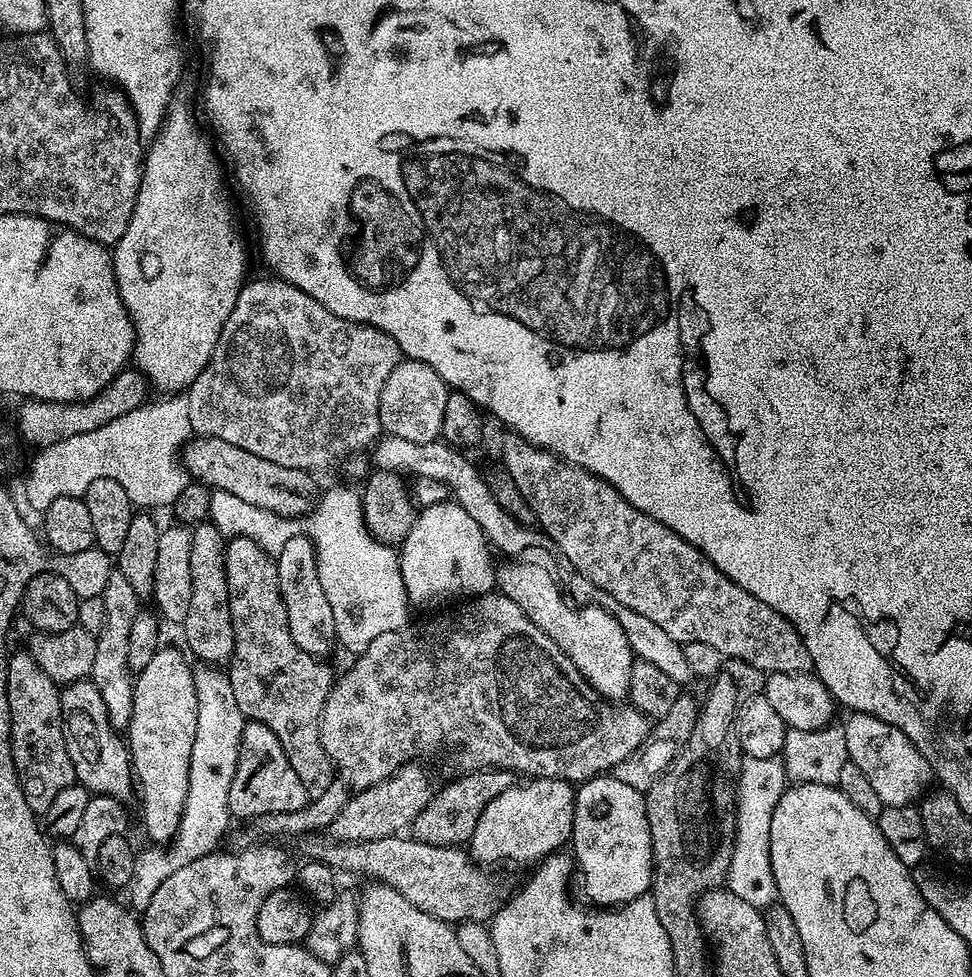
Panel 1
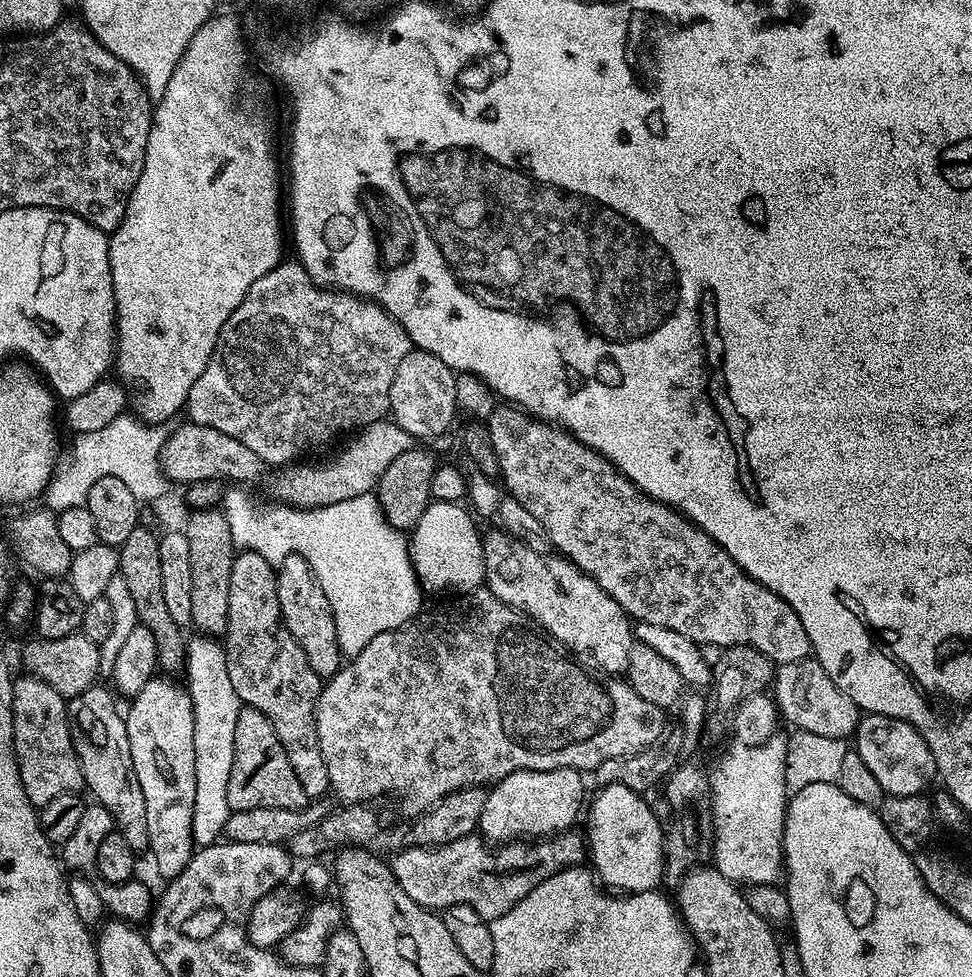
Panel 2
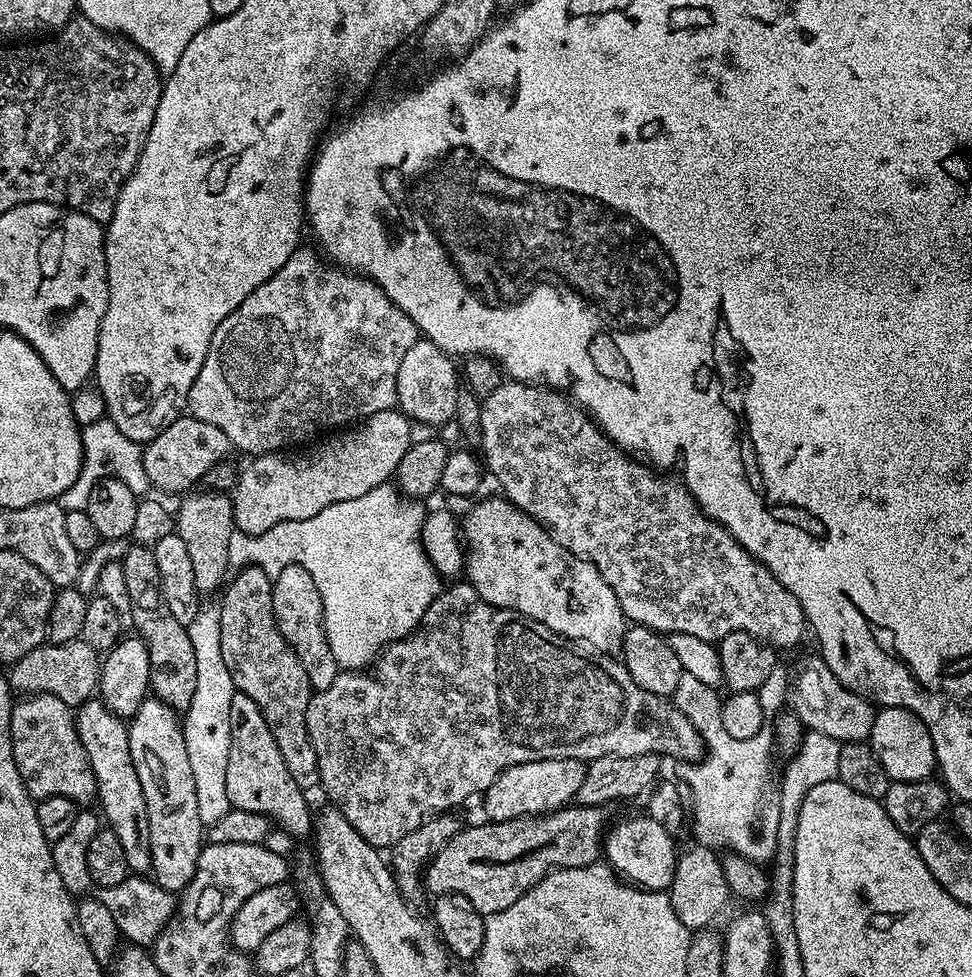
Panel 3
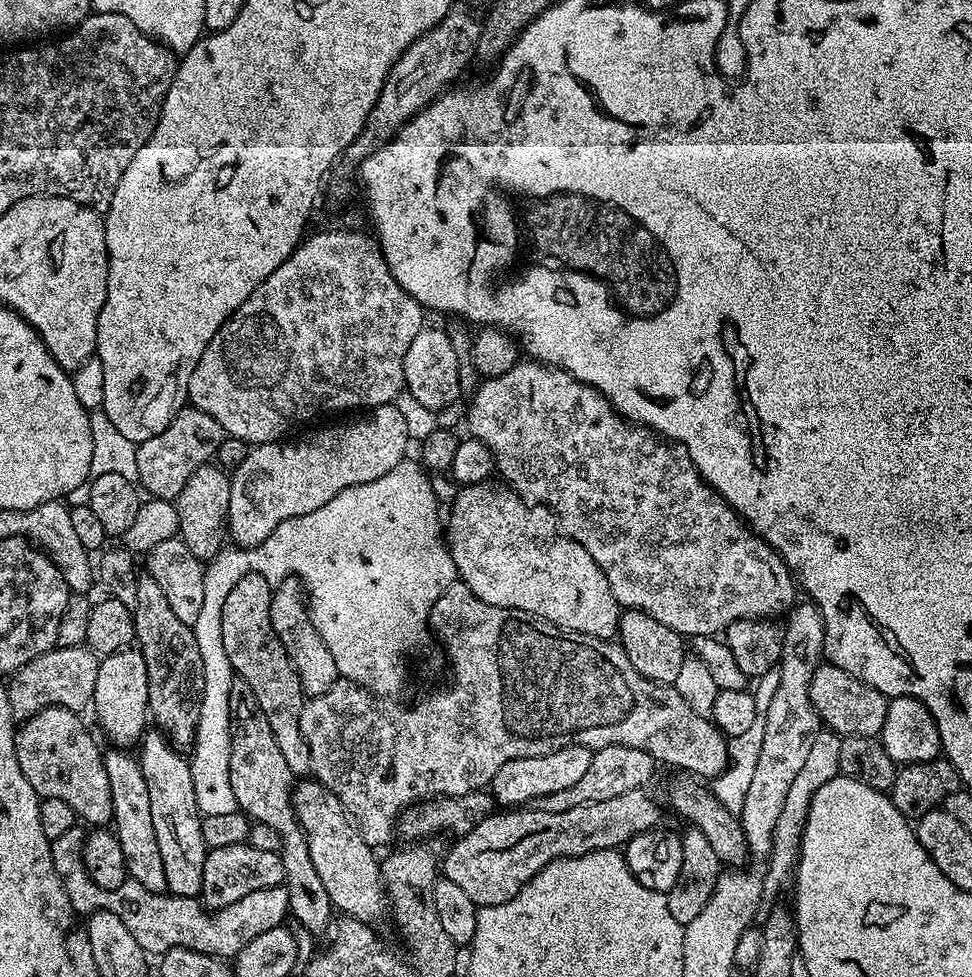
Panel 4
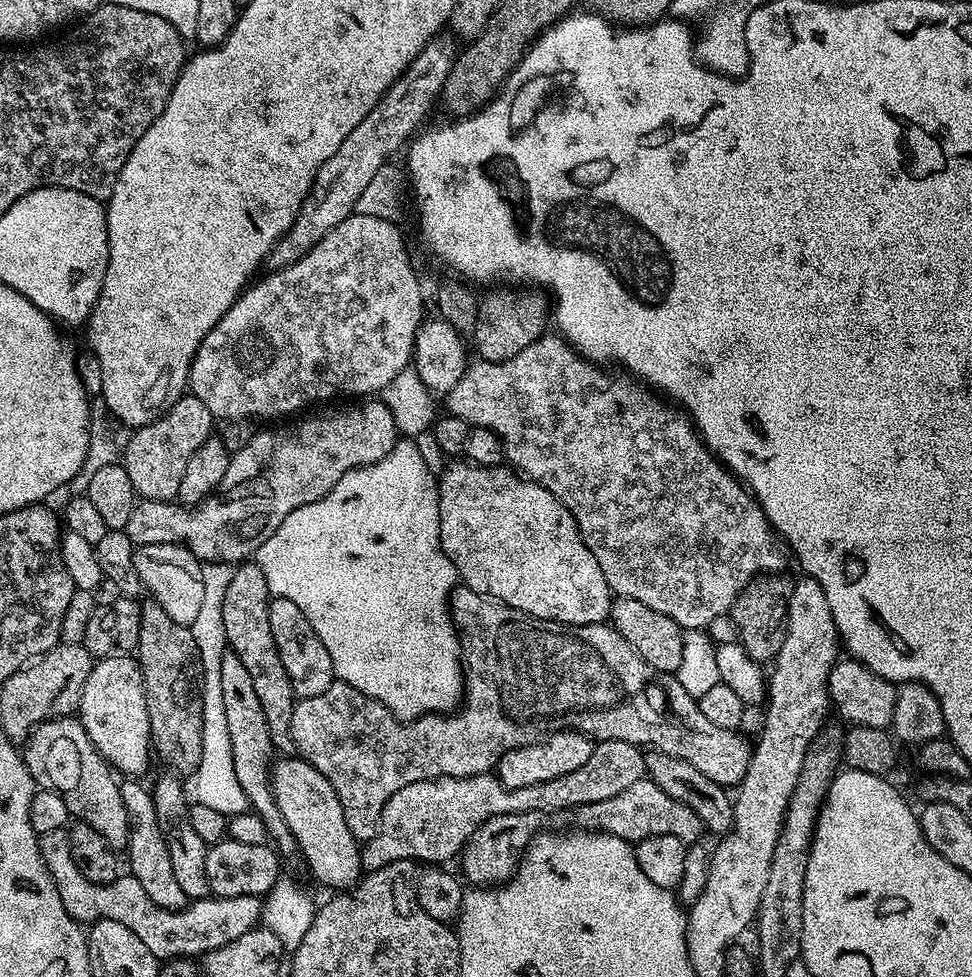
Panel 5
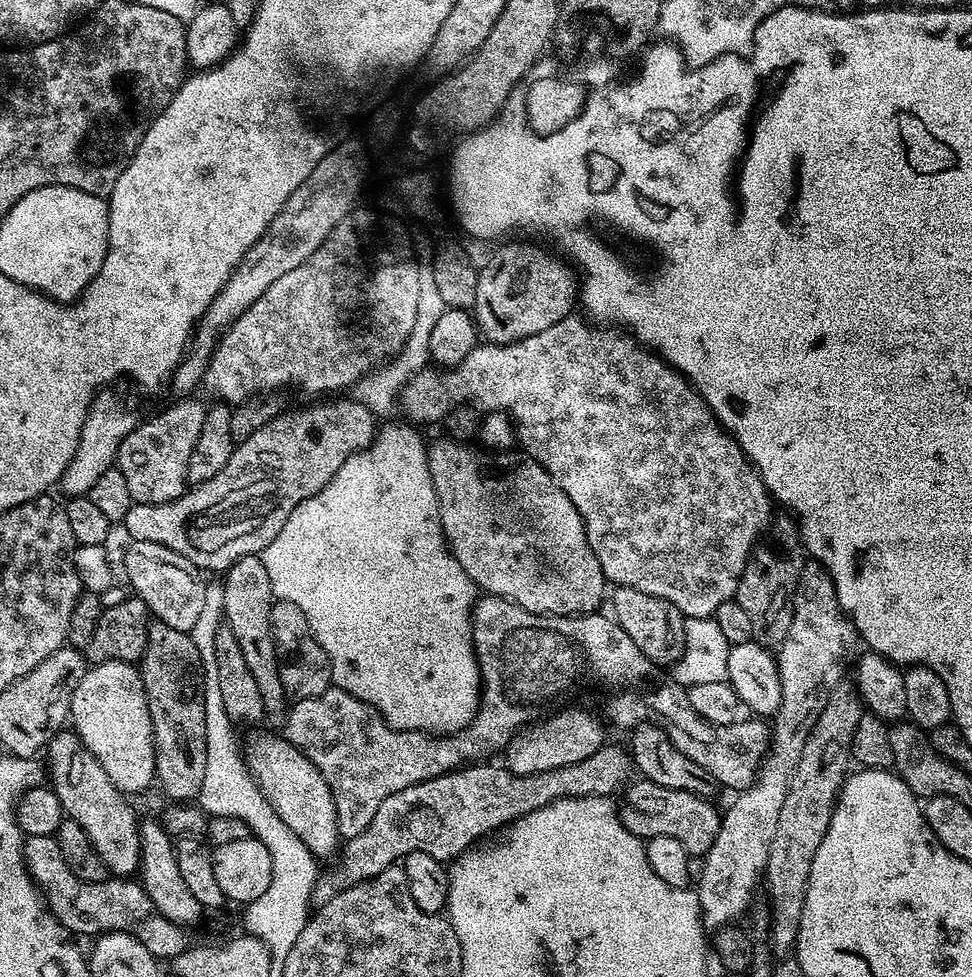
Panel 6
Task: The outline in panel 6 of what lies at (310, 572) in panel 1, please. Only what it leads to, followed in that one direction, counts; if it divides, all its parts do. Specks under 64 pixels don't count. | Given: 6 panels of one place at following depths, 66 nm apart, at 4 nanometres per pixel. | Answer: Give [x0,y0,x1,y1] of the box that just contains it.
[270,599,333,702]

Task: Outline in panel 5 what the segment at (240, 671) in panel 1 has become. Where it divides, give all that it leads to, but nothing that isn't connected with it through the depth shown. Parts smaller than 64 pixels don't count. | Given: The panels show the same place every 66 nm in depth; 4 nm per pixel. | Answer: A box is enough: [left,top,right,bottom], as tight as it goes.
[222,562,298,754]

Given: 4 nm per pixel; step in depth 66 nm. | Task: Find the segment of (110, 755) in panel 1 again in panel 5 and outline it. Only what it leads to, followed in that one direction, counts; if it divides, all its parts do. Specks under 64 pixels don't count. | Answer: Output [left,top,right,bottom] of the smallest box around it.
[120,778,186,912]

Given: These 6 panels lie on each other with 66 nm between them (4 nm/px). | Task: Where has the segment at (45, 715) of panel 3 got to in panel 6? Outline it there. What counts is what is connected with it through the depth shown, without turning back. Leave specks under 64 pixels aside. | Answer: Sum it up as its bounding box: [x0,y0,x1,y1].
[46,731,140,877]

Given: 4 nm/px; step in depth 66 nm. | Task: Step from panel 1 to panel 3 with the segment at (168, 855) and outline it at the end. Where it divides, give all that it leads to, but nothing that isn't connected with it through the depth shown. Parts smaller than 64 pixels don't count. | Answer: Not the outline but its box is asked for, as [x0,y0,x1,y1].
[182,607,236,826]

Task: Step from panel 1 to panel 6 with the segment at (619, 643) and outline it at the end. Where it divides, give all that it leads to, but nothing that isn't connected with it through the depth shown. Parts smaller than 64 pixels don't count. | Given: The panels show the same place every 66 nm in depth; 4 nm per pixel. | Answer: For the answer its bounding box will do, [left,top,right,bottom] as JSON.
[427,439,606,616]

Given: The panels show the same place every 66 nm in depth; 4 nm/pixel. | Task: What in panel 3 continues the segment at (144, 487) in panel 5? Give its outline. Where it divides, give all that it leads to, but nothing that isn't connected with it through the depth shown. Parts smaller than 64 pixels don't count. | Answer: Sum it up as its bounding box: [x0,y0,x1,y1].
[142,414,233,494]

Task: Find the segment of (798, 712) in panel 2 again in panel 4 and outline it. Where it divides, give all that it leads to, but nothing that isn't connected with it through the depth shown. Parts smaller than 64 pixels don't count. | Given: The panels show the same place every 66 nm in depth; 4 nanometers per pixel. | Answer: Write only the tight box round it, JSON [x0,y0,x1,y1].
[811,662,889,737]

